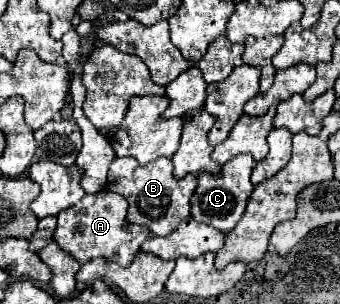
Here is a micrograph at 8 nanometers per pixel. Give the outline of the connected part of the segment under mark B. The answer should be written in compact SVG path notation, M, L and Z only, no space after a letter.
M115 158L109 168L107 188L125 196L129 202L129 220L139 226L147 226L151 234L171 234L185 218L191 216L191 196L197 188L197 176L189 174L181 180L173 176L173 162L169 158L155 160L153 164L137 164L133 158Z

